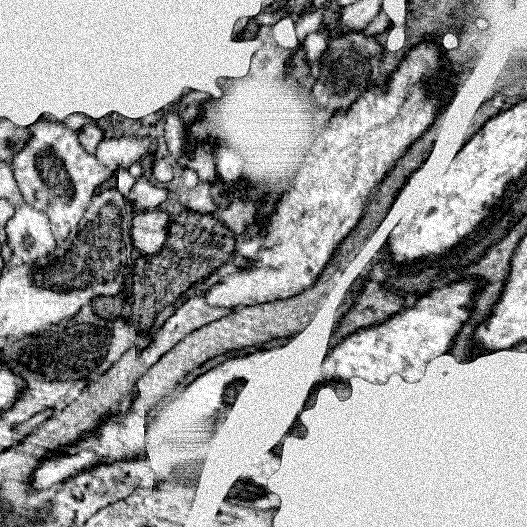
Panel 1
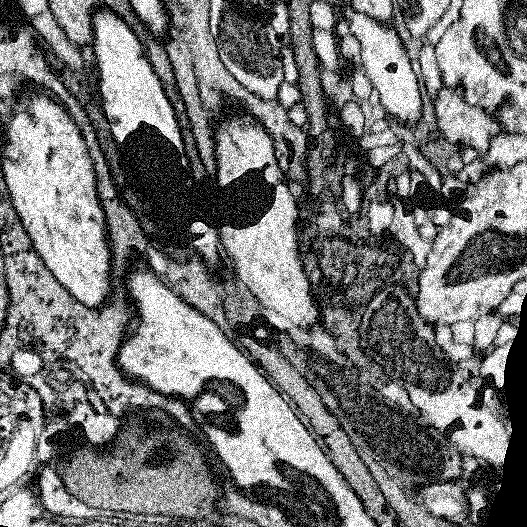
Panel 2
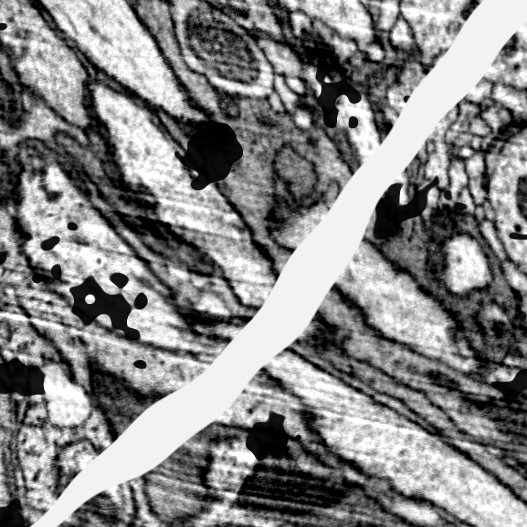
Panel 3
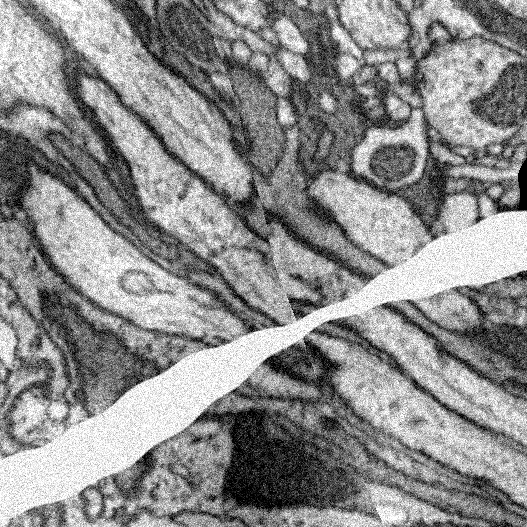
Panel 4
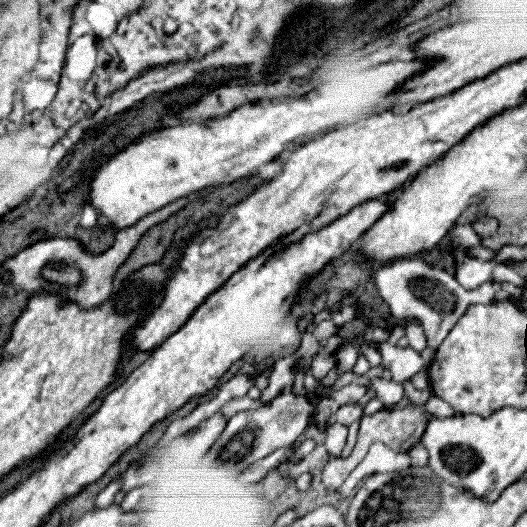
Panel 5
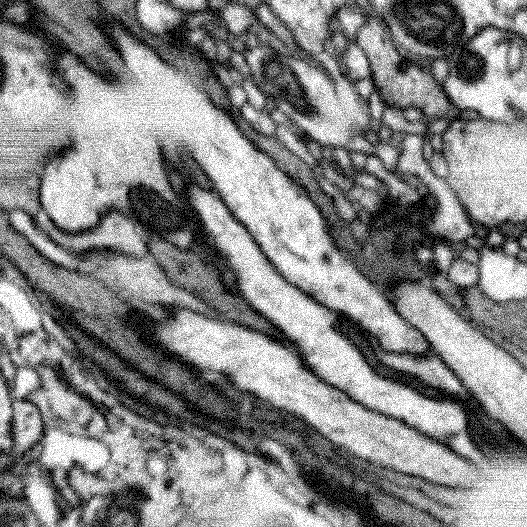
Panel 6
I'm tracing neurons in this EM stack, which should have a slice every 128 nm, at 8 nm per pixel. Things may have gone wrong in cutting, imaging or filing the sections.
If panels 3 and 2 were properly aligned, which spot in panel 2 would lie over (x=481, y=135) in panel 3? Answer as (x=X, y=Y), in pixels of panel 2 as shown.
(x=456, y=173)

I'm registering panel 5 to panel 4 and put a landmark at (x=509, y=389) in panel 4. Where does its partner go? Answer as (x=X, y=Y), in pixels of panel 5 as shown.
(x=517, y=100)

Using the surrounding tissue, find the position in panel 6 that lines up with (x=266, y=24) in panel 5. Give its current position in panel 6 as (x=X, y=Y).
(x=241, y=481)

